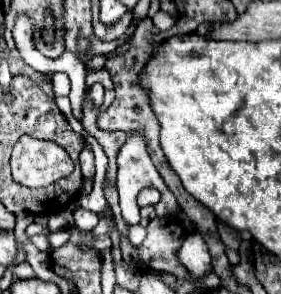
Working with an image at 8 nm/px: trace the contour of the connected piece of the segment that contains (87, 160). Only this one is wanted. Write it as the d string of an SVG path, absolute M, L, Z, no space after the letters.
M85 148L81 152L81 170L85 178L93 178L95 176L95 164L93 164L93 152L91 148Z

